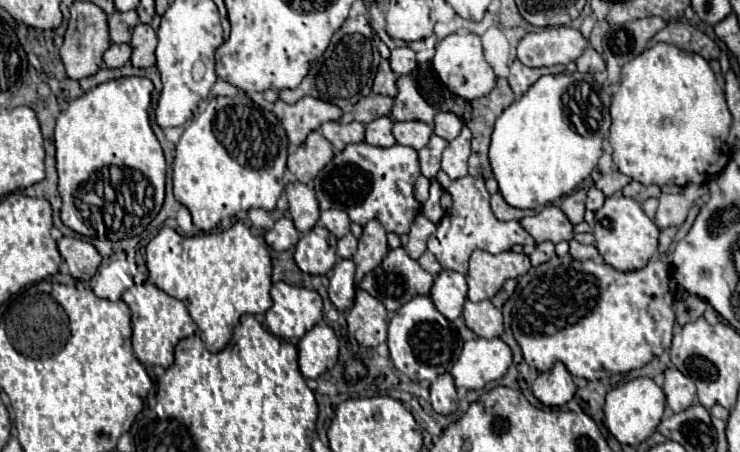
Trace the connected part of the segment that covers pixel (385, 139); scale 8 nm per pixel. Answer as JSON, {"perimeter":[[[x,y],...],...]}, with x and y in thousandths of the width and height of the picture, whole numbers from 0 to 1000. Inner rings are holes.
{"perimeter":[[[509,259],[493,277],[493,316],[507,325],[528,325],[534,321],[534,303],[528,299],[531,268],[526,259]]]}

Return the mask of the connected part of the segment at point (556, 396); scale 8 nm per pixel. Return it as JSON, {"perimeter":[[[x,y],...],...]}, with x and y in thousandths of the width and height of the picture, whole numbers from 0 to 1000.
{"perimeter":[[[750,803],[747,816],[728,825],[720,847],[720,874],[739,900],[755,900],[774,883],[777,847],[761,803]]]}

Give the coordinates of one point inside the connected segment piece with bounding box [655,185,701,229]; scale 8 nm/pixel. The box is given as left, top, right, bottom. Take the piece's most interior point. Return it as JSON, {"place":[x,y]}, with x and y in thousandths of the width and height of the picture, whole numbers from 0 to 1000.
{"place":[909,458]}

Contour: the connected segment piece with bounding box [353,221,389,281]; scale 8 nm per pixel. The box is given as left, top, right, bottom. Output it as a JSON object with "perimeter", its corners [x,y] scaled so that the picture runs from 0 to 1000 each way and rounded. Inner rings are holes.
{"perimeter":[[[499,489],[491,502],[491,520],[485,524],[485,551],[477,569],[480,586],[482,586],[482,608],[480,617],[491,617],[491,608],[496,600],[501,600],[504,591],[509,591],[515,582],[515,573],[523,560],[523,515],[518,507],[518,498],[512,489]]]}

